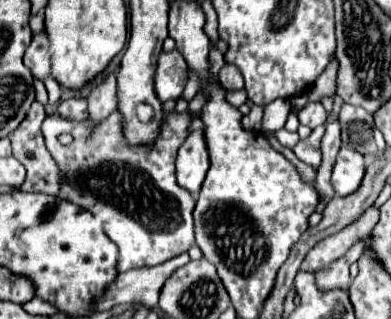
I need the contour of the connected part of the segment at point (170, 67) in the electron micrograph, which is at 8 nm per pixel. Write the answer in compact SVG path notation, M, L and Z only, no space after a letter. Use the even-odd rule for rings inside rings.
M177 50L161 52L157 58L157 70L153 82L155 82L155 94L161 102L177 100L187 84L185 58Z

